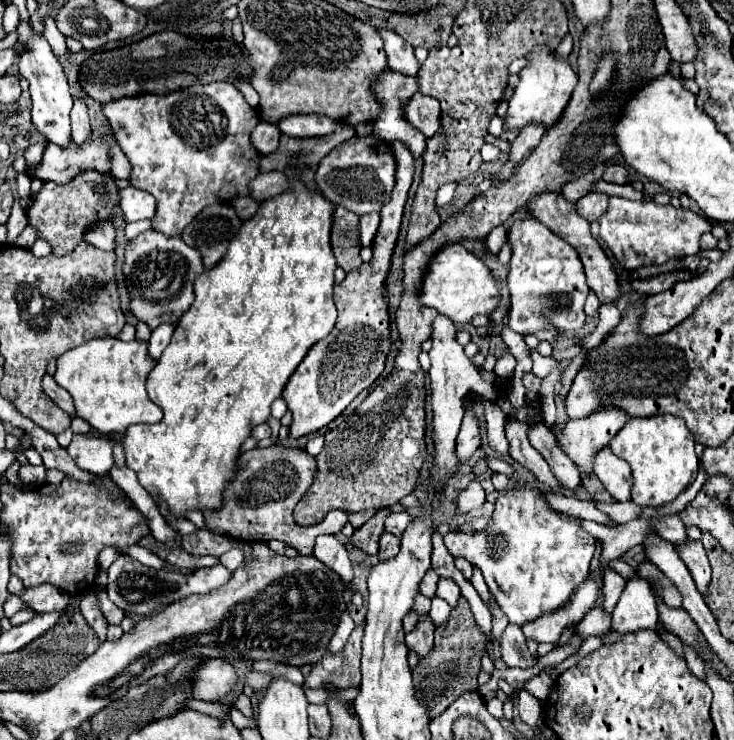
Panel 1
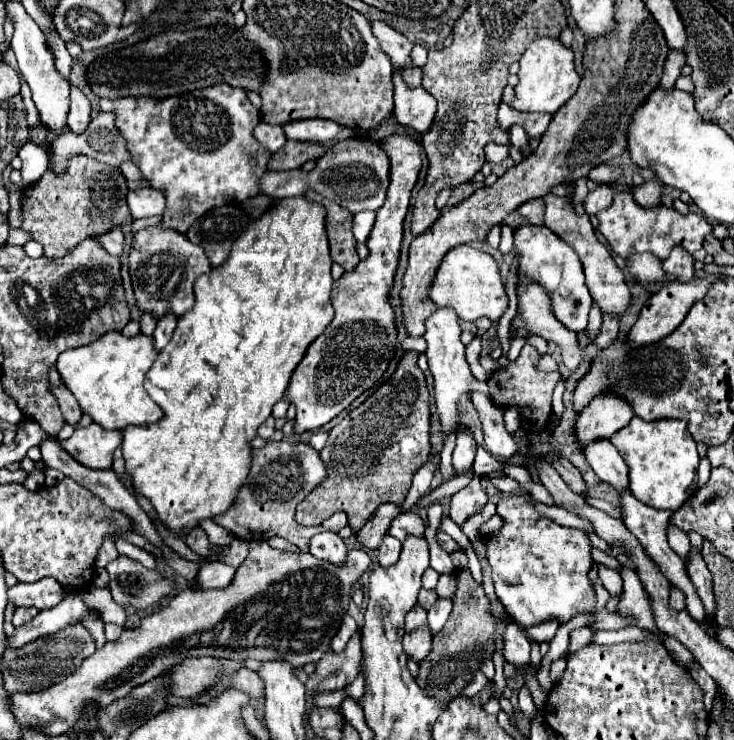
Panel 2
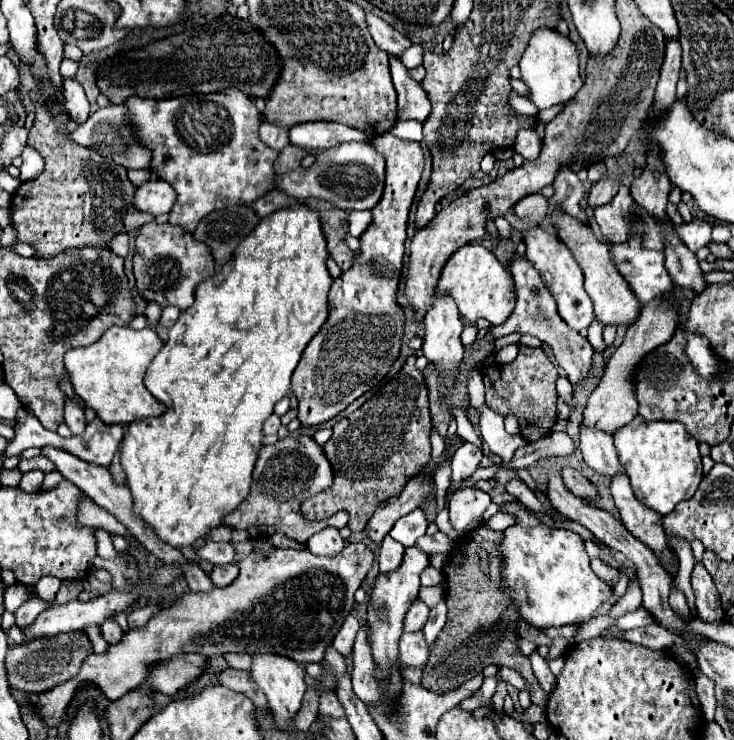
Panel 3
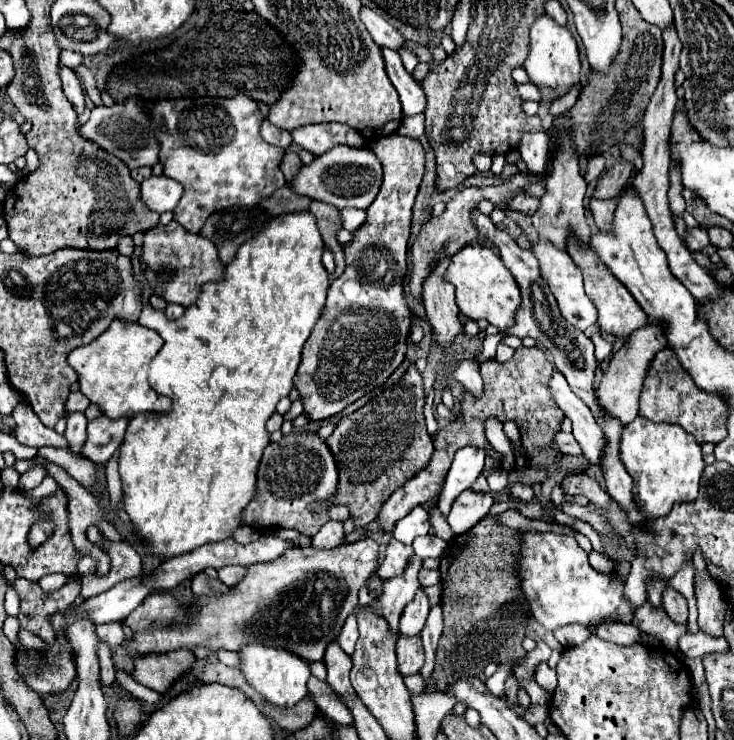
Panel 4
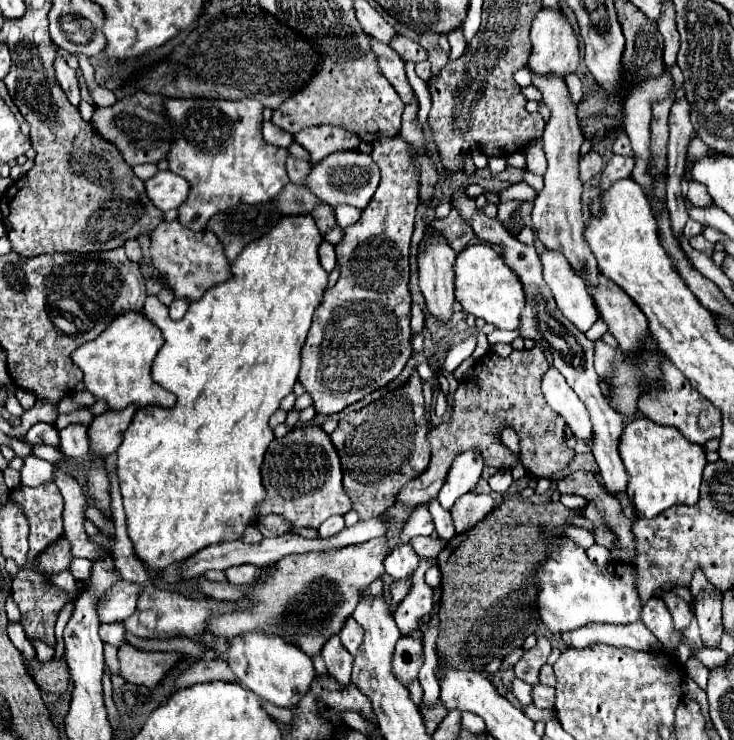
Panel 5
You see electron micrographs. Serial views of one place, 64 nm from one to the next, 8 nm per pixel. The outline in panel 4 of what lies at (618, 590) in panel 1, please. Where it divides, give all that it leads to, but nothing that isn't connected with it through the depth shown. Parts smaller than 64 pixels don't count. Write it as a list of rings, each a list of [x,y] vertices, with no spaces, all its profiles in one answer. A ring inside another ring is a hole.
[[[596,550],[590,554],[590,566],[592,566],[594,570],[598,570],[598,572],[604,572],[604,574],[614,572],[614,562],[612,562],[610,558],[598,554]]]

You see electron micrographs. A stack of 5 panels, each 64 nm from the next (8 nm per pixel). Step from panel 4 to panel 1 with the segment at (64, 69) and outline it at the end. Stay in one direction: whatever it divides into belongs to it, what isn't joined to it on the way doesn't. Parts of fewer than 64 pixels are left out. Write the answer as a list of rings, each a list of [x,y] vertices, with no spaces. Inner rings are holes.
[[[74,100],[72,108],[72,140],[76,144],[84,144],[90,136],[90,120],[88,120],[88,110],[82,100]]]

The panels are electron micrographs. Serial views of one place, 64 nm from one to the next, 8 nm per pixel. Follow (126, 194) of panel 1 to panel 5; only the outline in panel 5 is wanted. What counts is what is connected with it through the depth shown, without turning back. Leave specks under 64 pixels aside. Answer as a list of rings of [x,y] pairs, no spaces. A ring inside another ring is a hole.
[[[158,172],[144,182],[148,200],[162,212],[178,208],[188,196],[188,184],[172,172]]]

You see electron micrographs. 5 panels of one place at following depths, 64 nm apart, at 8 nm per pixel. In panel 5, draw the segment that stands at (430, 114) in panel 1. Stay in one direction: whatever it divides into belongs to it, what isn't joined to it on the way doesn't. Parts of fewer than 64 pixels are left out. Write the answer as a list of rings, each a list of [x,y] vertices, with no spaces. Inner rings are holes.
[[[372,38],[372,50],[374,50],[376,58],[378,58],[382,74],[394,86],[394,90],[398,92],[402,102],[412,104],[416,100],[416,94],[414,94],[414,90],[408,84],[408,78],[404,74],[404,60],[388,44],[378,44],[378,40],[374,40],[374,38]]]

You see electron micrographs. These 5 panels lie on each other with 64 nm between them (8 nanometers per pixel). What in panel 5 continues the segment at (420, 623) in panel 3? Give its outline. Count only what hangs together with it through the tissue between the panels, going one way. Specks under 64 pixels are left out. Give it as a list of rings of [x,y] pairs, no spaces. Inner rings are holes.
[[[420,560],[420,566],[416,568],[412,576],[412,590],[410,596],[398,606],[398,612],[394,614],[396,626],[402,632],[402,636],[408,636],[410,632],[420,628],[420,622],[430,614],[432,610],[432,588],[422,580],[424,572],[436,566],[436,560]]]

